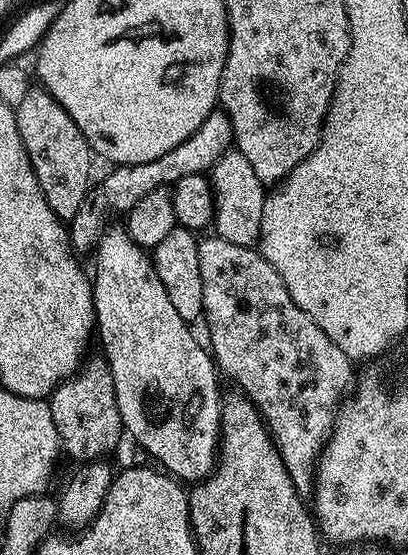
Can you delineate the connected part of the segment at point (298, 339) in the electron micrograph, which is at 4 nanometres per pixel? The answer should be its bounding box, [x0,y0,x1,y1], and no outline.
[197,234,354,494]

